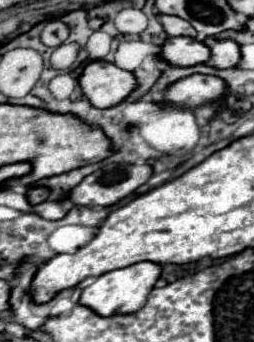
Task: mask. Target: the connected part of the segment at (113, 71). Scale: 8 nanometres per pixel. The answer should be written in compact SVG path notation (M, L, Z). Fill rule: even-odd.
M90 61L78 77L78 85L94 107L106 109L124 101L136 89L136 79L114 63Z

